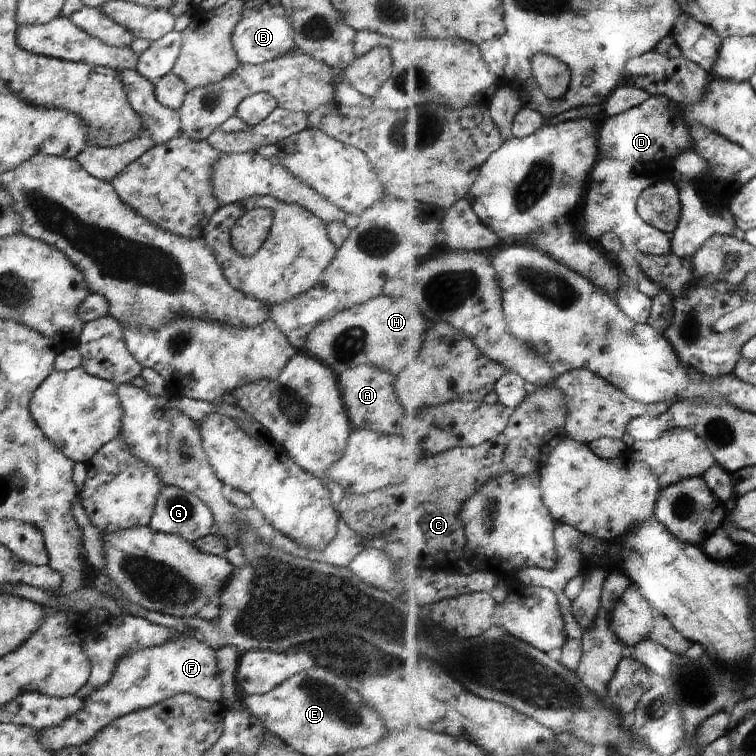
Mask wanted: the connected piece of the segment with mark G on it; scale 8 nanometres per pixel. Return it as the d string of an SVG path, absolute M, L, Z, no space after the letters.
M165 485L160 488L160 494L157 496L157 503L149 522L149 527L154 532L176 535L188 543L193 543L199 538L210 535L210 528L213 524L214 517L211 508L208 508L208 505L195 494L182 490L182 487Z

